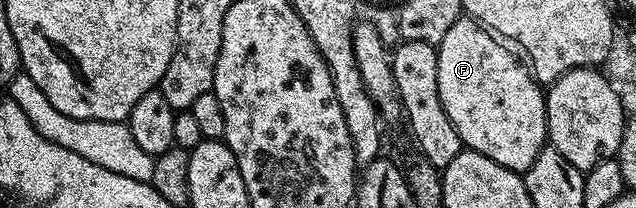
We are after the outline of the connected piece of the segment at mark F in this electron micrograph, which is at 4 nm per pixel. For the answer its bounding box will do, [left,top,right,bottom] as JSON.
[437,17,548,173]

